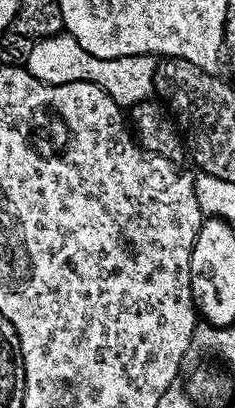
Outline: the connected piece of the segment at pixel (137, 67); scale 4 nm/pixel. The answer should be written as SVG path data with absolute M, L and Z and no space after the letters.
M62 33L39 40L31 49L31 53L24 56L23 63L32 75L44 83L94 82L122 108L128 109L134 103L148 99L154 94L153 78L158 60L152 55L136 55L118 59L91 57L91 53L83 50L73 35Z

